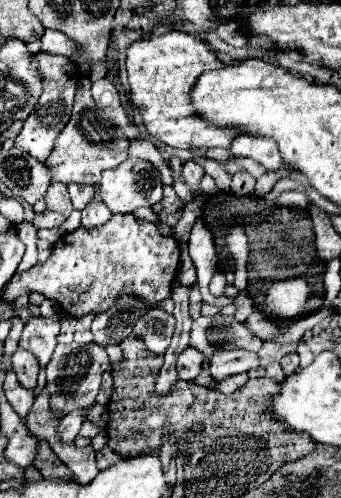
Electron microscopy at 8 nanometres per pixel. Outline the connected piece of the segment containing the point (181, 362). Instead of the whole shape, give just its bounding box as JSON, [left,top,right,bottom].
[177,346,205,382]

